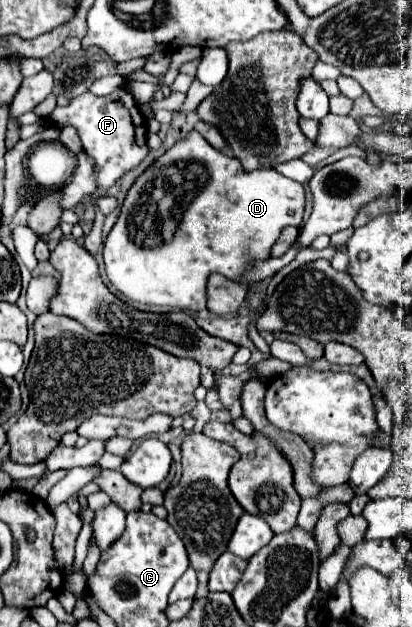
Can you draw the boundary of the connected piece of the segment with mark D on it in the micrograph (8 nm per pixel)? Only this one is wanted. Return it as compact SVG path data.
M193 130L183 142L177 142L171 150L167 150L147 172L143 172L137 182L133 184L133 188L129 190L125 202L123 202L123 208L121 208L121 214L119 214L119 220L115 222L113 230L109 232L107 240L105 240L105 246L103 246L103 260L105 260L105 272L107 272L107 278L109 282L121 292L125 294L127 298L135 300L135 302L141 302L141 304L147 304L147 306L171 306L171 308L179 308L179 310L193 310L193 312L199 312L199 310L205 310L205 304L207 304L207 298L205 298L205 284L207 284L207 276L211 272L217 272L237 284L241 284L243 280L243 274L247 272L247 266L249 262L255 262L255 260L267 260L271 258L271 246L277 242L277 238L281 236L281 230L285 226L299 226L301 220L303 220L303 212L305 212L305 188L301 182L295 182L291 178L285 178L283 174L279 174L277 170L269 168L261 168L261 170L253 170L253 172L245 172L241 168L241 162L233 156L227 156L219 150L215 150L209 142L205 142L205 138Z

